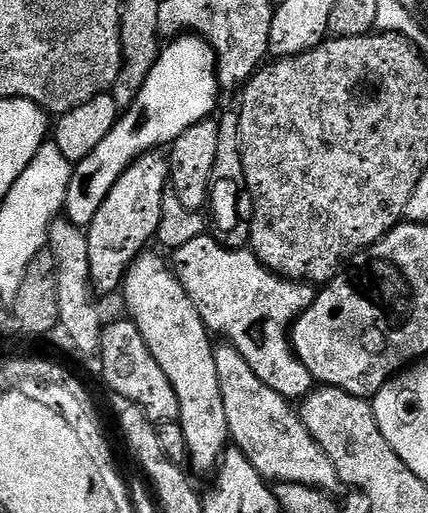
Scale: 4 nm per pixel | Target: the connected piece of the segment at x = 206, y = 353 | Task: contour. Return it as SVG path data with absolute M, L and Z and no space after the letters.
M146 252L137 257L125 277L124 294L128 321L137 325L143 340L147 340L147 348L151 348L151 356L159 360L159 368L171 380L175 396L179 396L179 421L187 439L188 465L193 466L194 475L212 475L231 446L227 411L219 393L219 375L215 373L214 339L170 263L159 255Z

